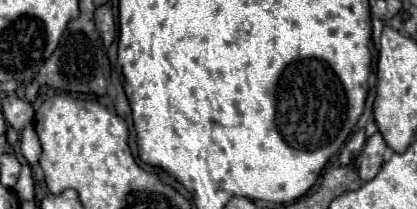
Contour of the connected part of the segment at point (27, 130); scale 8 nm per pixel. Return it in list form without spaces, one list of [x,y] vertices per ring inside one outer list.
[[[29,124],[21,130],[21,154],[27,158],[33,170],[39,168],[39,158],[41,158],[41,142],[35,134],[35,128]]]

